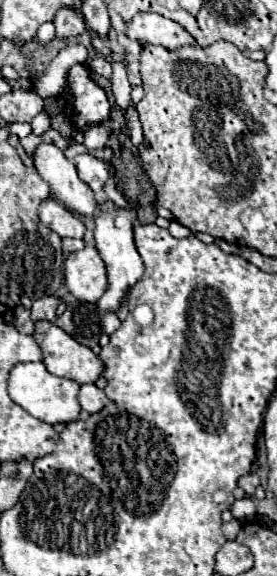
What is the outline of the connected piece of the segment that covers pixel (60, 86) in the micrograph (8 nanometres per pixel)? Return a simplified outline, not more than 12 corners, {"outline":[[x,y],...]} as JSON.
{"outline":[[64,47],[36,79],[36,93],[56,97],[66,71],[86,63],[88,47]]}

